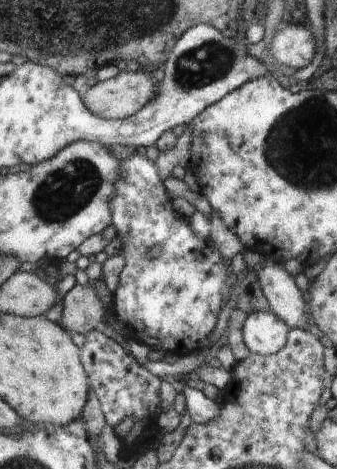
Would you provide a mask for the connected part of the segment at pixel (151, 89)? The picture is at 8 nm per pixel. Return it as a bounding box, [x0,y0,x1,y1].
[80,70,158,120]

